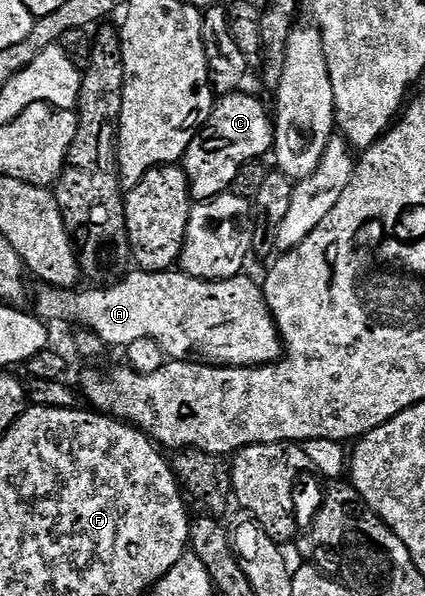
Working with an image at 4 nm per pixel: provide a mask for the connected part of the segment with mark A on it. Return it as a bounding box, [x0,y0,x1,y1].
[32,268,284,366]

